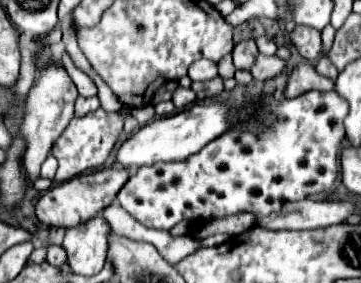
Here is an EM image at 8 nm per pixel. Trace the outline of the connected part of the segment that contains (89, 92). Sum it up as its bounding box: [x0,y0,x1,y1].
[61,53,97,97]

